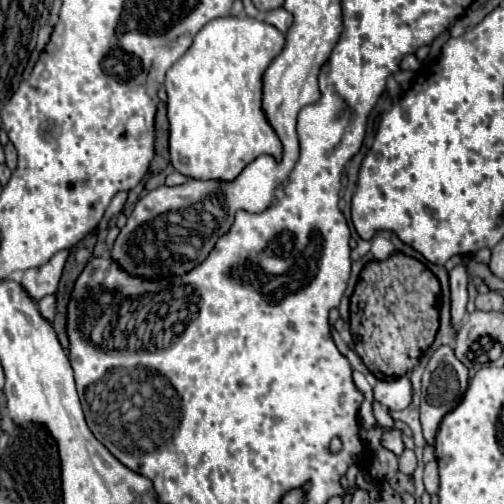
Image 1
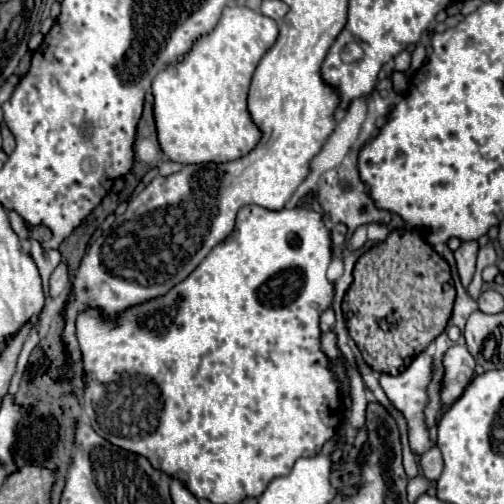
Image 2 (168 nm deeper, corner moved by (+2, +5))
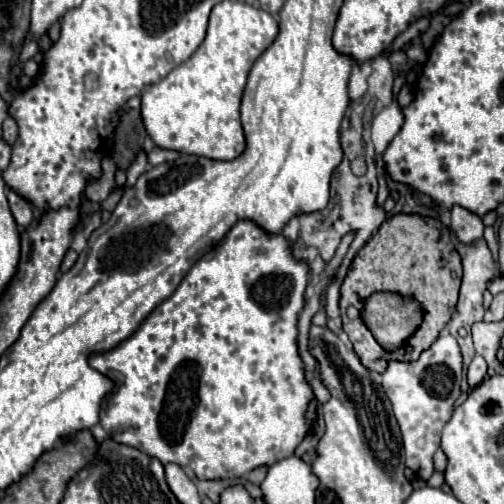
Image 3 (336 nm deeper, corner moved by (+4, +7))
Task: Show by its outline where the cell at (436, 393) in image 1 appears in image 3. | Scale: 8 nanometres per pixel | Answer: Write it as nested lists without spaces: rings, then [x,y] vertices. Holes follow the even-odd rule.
[[[474,356],[472,358],[472,362],[470,362],[470,366],[468,366],[468,374],[466,374],[466,380],[468,380],[468,386],[470,388],[474,388],[474,386],[478,386],[480,382],[482,382],[482,378],[486,376],[486,362],[484,362],[484,358],[482,356]]]

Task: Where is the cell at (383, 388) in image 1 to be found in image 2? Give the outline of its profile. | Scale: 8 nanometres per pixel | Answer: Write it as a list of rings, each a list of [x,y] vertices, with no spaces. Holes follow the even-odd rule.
[[[422,352],[414,358],[414,362],[400,372],[398,376],[390,376],[390,374],[382,374],[380,376],[380,386],[386,392],[388,400],[392,402],[392,406],[404,416],[406,424],[408,424],[408,442],[414,454],[422,456],[426,450],[434,448],[436,444],[430,440],[428,434],[428,424],[424,418],[424,408],[428,406],[428,384],[432,380],[432,370],[434,370],[434,358],[428,352]]]

